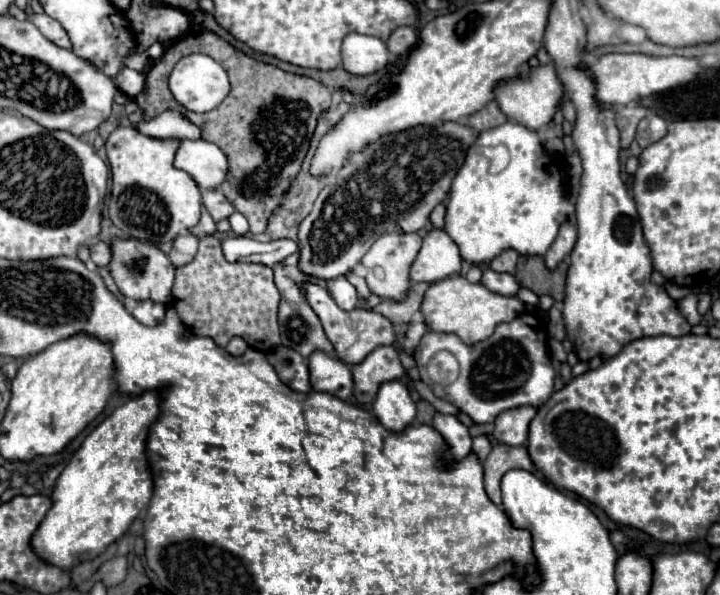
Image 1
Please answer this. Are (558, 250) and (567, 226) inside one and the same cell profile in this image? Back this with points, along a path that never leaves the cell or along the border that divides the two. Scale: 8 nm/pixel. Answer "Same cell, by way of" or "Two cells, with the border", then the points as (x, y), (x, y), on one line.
Same cell, by way of (567, 244)

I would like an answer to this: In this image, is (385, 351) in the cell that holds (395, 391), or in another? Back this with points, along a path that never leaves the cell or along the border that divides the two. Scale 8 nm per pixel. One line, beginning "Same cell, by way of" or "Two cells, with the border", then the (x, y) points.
Two cells, with the border (370, 407), (374, 402), (374, 399), (377, 397), (377, 392), (379, 391), (379, 388), (382, 386), (382, 383), (392, 382), (393, 380), (402, 380)

